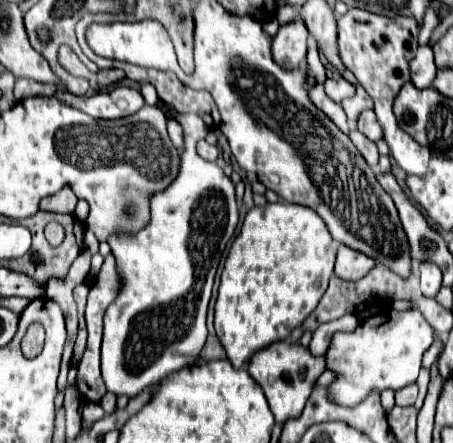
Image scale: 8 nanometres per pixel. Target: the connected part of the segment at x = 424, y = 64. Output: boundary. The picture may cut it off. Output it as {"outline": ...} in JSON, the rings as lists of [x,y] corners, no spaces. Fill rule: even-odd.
{"outline":[[[421,45],[417,49],[415,59],[411,61],[411,81],[415,87],[425,89],[431,87],[431,81],[435,79],[437,65],[433,59],[433,49],[429,45]]]}

